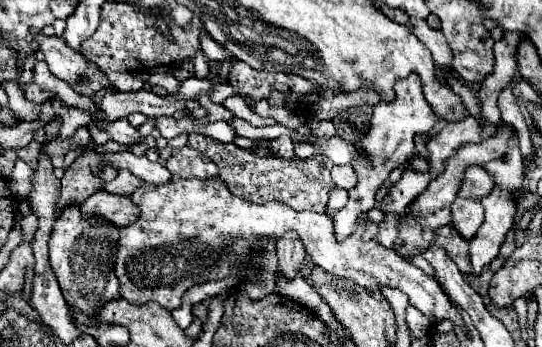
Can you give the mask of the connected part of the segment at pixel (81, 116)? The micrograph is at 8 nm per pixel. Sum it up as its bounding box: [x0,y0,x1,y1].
[52,99,102,139]

